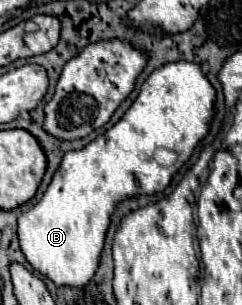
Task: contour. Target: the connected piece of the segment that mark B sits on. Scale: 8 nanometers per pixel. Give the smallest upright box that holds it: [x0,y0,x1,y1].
[18,61,216,287]

